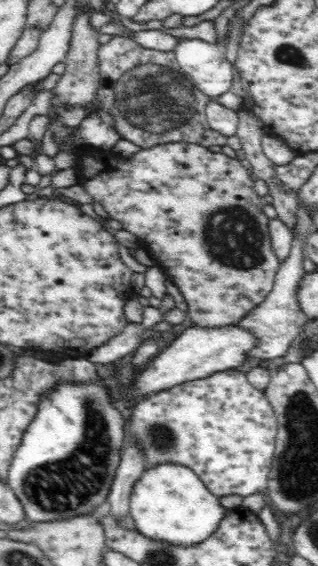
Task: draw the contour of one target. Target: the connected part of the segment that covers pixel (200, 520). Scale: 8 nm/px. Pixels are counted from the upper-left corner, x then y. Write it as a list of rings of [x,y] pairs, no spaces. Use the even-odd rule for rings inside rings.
[[[174,463],[156,464],[142,473],[130,498],[135,530],[152,540],[175,546],[192,546],[206,540],[226,516],[228,509],[196,476],[196,471]]]

